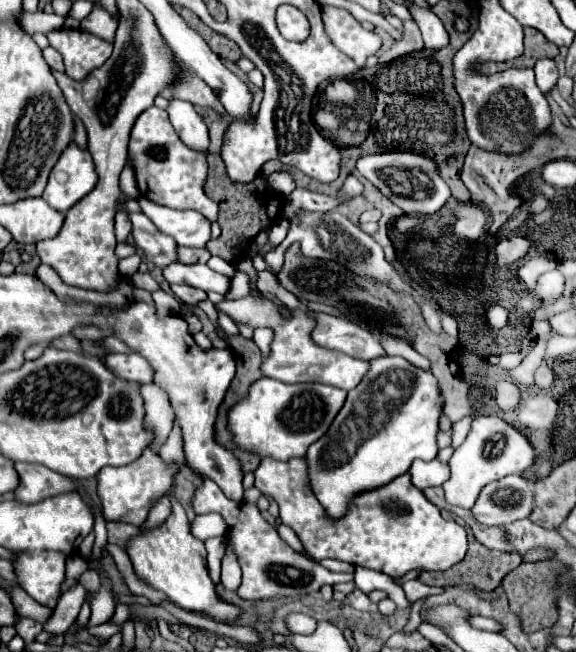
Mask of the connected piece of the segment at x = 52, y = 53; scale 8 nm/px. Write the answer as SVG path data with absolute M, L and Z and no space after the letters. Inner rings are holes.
M44 48L42 50L42 56L44 56L44 60L48 62L48 66L52 68L52 70L60 70L60 72L64 72L64 62L62 62L62 56L54 50L54 48Z

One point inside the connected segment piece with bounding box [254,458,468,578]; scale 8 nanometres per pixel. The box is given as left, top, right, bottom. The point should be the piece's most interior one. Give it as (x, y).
(393, 529)

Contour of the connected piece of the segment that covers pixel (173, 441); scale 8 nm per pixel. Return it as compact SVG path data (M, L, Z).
M174 422L174 428L172 428L172 432L170 432L170 436L168 436L168 440L166 440L166 444L160 448L160 454L162 454L162 458L166 460L170 460L170 462L178 462L180 464L180 468L184 466L184 452L182 452L182 434L180 434L180 426L176 426L176 422Z

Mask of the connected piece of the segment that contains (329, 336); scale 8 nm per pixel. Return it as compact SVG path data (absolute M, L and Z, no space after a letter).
M308 312L308 314L316 318L316 328L312 332L316 344L330 350L340 350L360 360L372 360L376 356L386 354L380 342L370 332L358 328L356 324L328 314L316 314L316 312Z

